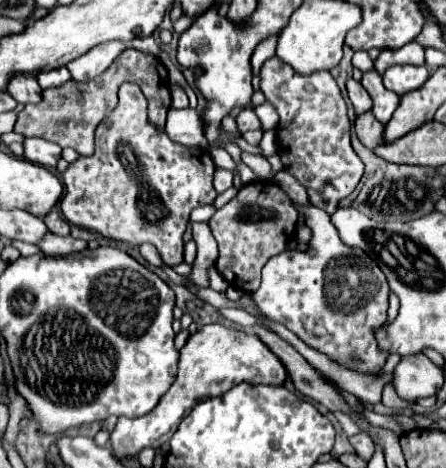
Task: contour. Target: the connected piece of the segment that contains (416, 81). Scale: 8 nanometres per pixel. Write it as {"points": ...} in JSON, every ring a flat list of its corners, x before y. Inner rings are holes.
{"points":[[395,65,389,67,383,75,383,83,387,89,395,91,397,95,409,93,419,89,429,77,429,69,425,65,415,67,415,65]]}

